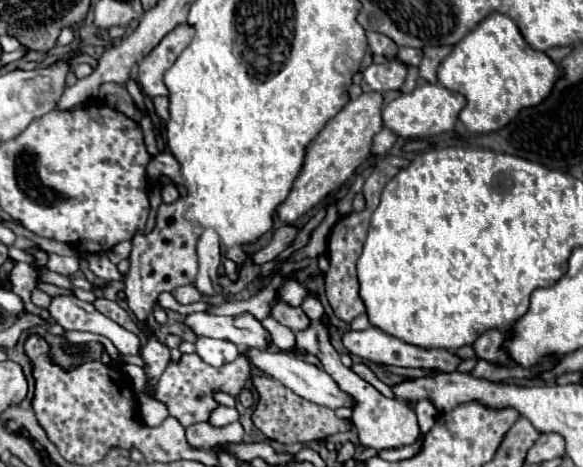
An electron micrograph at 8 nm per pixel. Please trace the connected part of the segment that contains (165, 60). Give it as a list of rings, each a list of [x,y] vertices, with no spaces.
[[[179,24],[175,26],[175,30],[171,30],[171,34],[167,34],[163,38],[163,42],[159,42],[159,46],[155,46],[139,64],[139,82],[145,90],[147,96],[155,98],[155,96],[167,96],[167,88],[163,84],[163,74],[165,70],[169,70],[173,66],[173,62],[177,60],[177,56],[185,50],[185,46],[191,42],[195,30],[191,30],[191,26]]]

